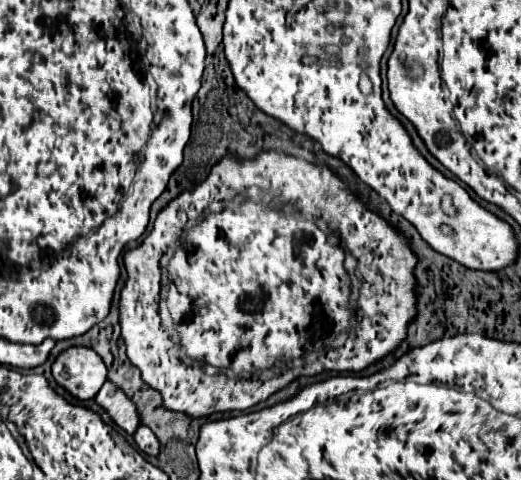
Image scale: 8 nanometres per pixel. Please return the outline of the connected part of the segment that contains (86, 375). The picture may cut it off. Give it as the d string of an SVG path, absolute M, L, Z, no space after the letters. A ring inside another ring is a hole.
M69 348L57 356L53 362L53 378L63 386L71 396L79 400L91 400L103 386L107 370L103 360L91 348ZM67 368L69 378L63 378L61 372Z

